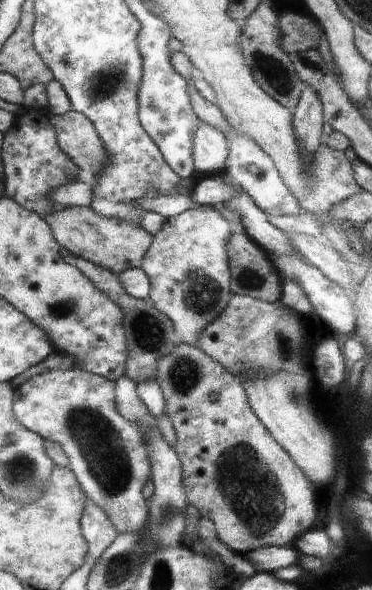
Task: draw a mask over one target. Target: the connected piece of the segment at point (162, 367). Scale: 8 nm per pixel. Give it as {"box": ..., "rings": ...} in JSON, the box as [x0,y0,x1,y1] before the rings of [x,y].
{"box":[156,342,315,553],"rings":[[[177,342],[159,361],[156,380],[161,386],[166,415],[176,431],[173,445],[182,465],[182,476],[189,506],[195,506],[201,518],[214,523],[218,538],[234,553],[289,545],[297,535],[309,530],[315,519],[315,499],[311,483],[292,456],[281,447],[248,402],[247,389],[223,364],[217,363],[197,345]]]}

